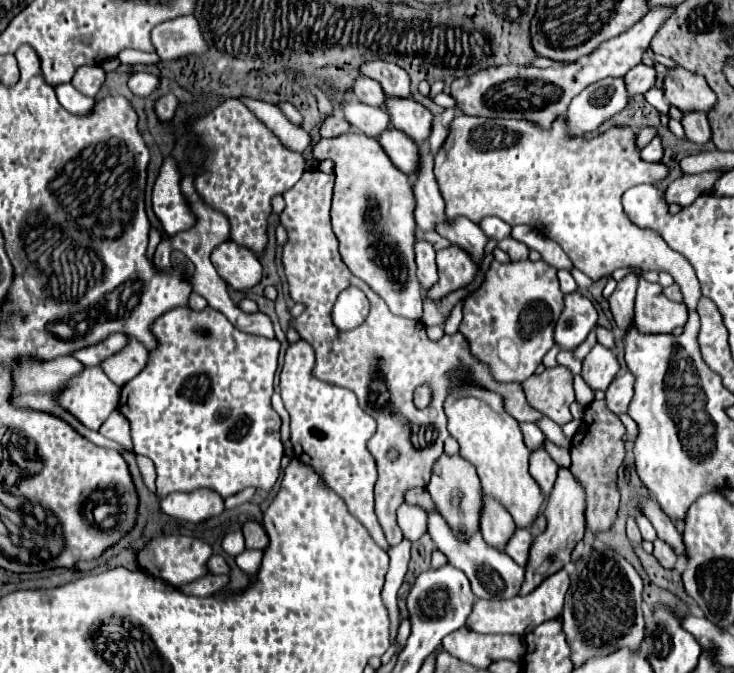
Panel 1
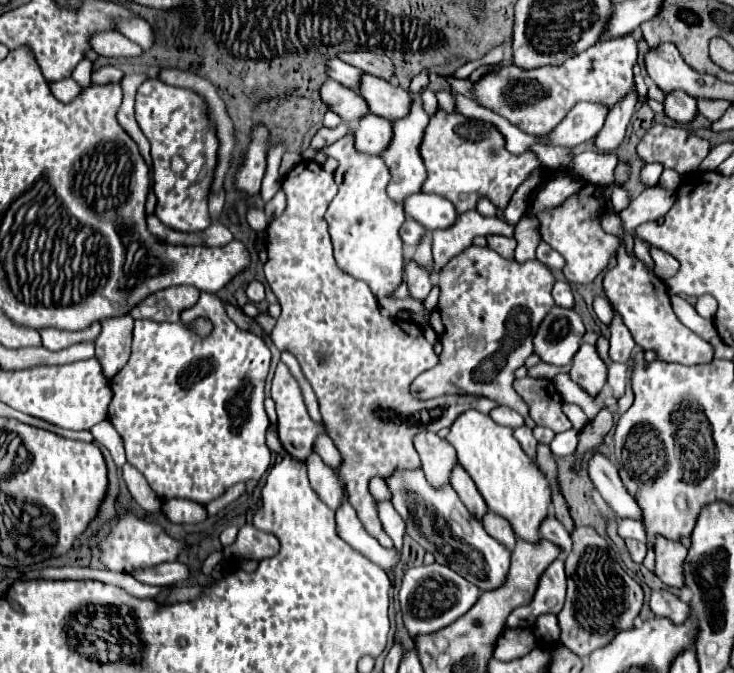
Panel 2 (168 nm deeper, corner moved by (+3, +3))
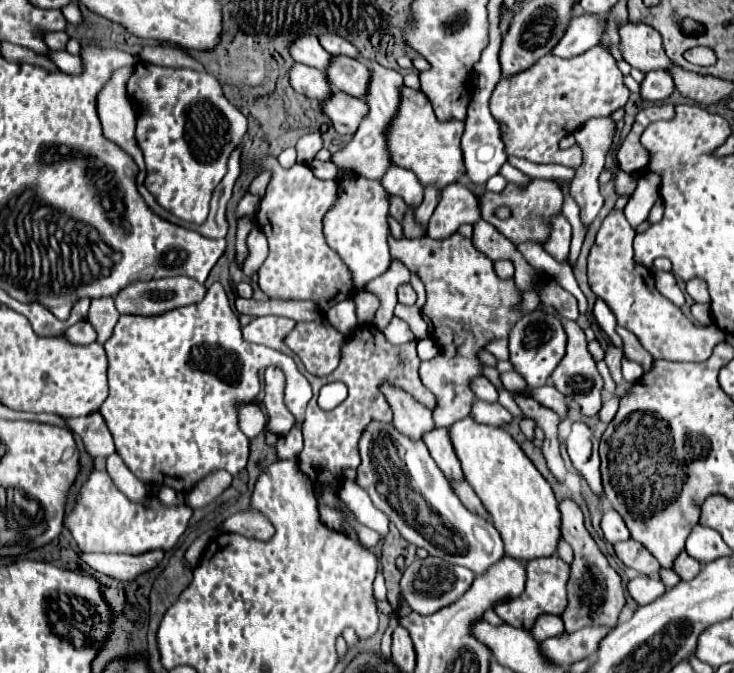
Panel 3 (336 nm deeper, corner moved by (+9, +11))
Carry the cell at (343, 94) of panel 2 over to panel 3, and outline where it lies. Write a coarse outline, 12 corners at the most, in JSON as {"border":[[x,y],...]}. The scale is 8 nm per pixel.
{"border":[[291,66],[291,88],[323,102],[331,88],[317,68]]}

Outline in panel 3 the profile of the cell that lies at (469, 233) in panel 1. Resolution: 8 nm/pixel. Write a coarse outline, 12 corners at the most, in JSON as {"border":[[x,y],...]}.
{"border":[[391,164],[381,182],[405,204],[423,202],[423,186],[407,168]]}

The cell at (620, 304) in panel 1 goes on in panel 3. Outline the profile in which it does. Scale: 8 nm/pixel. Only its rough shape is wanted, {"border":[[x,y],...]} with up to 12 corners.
{"border":[[615,346],[607,348],[605,362],[615,384],[623,382],[621,356]]}

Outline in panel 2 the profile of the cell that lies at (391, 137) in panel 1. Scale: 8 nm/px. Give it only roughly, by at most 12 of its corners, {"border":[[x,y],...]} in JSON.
{"border":[[367,114],[355,130],[355,146],[381,154],[393,140],[393,124]]}

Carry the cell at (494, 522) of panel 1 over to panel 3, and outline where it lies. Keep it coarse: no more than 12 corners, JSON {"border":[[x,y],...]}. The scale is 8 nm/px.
{"border":[[449,428],[423,434],[429,454],[449,480],[463,472]]}

